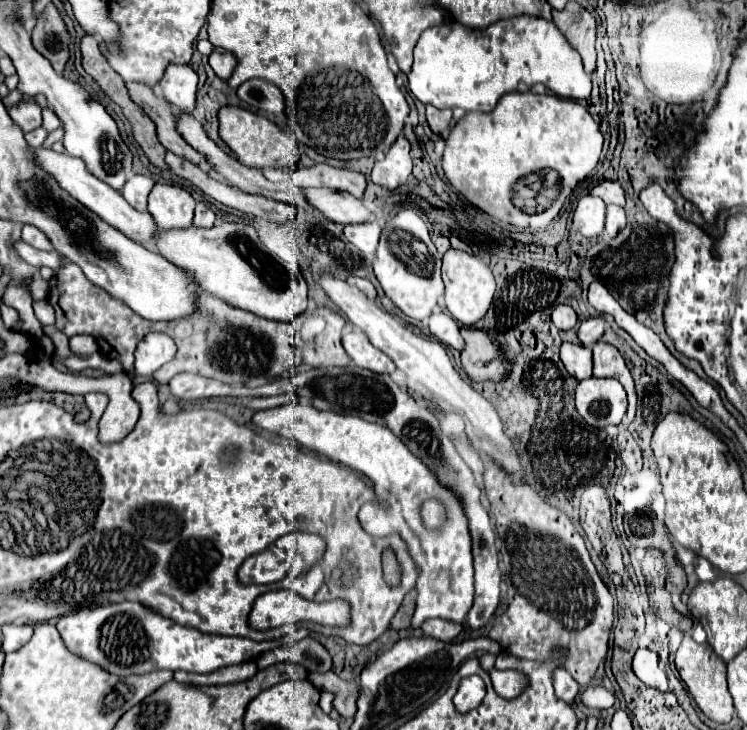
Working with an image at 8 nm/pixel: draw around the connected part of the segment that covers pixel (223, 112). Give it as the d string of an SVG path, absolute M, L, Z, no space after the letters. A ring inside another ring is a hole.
M223 106L219 110L219 136L233 150L237 160L245 166L253 166L253 168L273 166L281 170L291 170L299 160L299 150L293 134L285 132L275 122L257 116L249 110L243 110L239 106Z

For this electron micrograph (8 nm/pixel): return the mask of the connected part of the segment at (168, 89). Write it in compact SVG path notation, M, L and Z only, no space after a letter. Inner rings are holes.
M171 64L159 82L163 96L169 104L179 108L179 112L191 114L197 98L197 74L191 66Z

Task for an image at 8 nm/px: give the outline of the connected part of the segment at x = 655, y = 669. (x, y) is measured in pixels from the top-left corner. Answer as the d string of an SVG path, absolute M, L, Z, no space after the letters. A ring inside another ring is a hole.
M639 648L635 652L635 656L633 656L633 672L645 684L649 684L649 686L653 686L657 690L667 690L667 676L661 670L661 664L659 664L657 656L651 650Z

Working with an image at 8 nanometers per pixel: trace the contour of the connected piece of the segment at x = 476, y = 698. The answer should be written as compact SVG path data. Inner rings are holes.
M473 674L473 676L467 676L461 680L453 702L459 712L469 712L481 704L483 696L485 696L485 684L483 684L481 676Z

